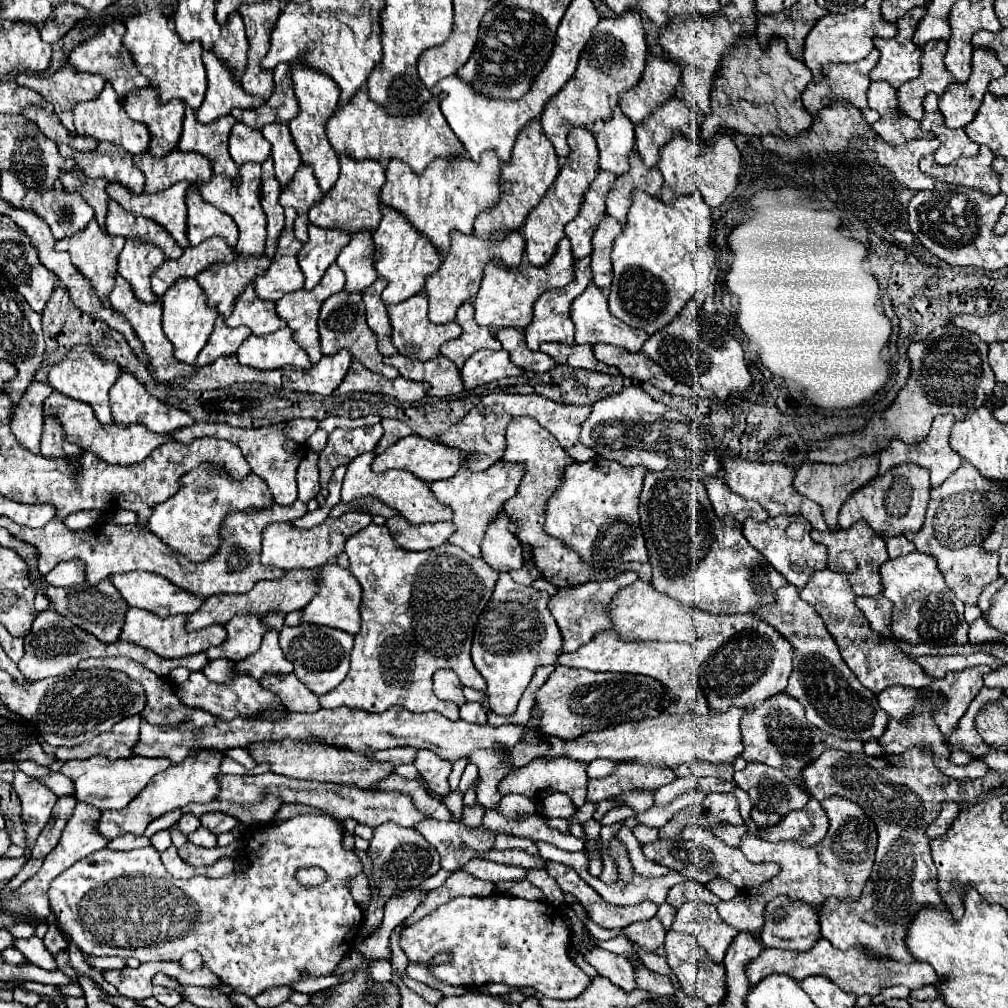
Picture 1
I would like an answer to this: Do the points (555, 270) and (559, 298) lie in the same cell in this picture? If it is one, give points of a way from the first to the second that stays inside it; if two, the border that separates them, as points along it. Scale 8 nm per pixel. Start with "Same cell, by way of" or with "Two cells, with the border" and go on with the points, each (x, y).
Two cells, with the border (524, 330), (532, 321), (536, 299), (546, 291), (561, 289), (574, 280), (573, 264), (575, 260)

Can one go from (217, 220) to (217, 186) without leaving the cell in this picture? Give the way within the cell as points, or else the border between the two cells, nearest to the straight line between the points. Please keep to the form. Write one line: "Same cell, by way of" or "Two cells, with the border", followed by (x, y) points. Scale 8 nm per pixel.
Two cells, with the border (198, 185), (200, 195), (208, 203), (215, 205), (224, 213), (230, 215), (236, 222), (239, 229), (239, 239), (235, 249)

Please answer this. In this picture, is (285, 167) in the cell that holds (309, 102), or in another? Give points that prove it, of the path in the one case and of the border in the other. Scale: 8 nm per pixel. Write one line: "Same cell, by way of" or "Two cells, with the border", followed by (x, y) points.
Two cells, with the border (288, 124), (295, 146), (298, 148), (300, 157), (302, 158), (303, 162)

